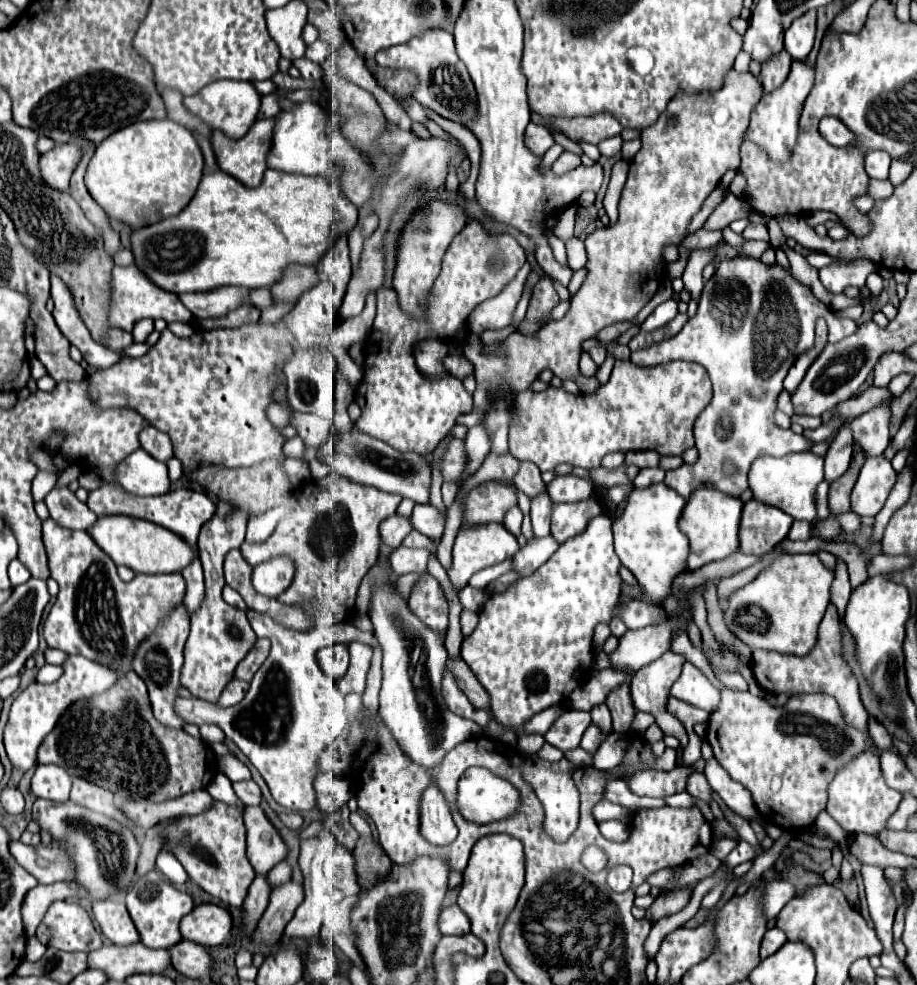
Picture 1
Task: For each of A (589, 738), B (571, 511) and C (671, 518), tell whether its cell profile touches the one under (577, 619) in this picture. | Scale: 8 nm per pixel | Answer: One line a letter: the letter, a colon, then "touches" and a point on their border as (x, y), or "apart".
A: apart
B: touches (584, 529)
C: touches (613, 544)

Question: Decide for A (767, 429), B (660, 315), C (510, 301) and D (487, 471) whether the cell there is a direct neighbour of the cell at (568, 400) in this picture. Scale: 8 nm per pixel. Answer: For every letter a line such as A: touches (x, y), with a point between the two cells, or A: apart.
A: touches (689, 361)
B: apart
C: apart
D: touches (513, 456)

